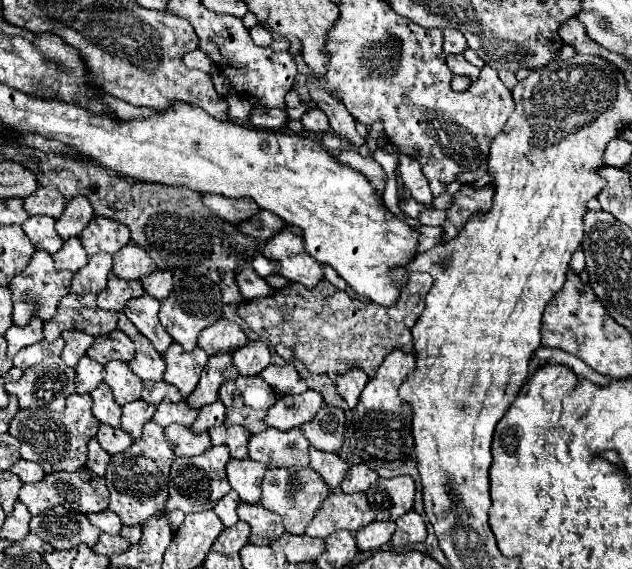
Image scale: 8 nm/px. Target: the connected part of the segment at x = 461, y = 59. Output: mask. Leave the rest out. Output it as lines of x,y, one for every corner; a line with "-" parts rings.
448,55
446,57
446,63
448,63
450,71
456,73
456,75
474,75
472,77
472,83
476,81
476,77
480,73
480,69
476,65
472,65
472,63
468,63
464,55

